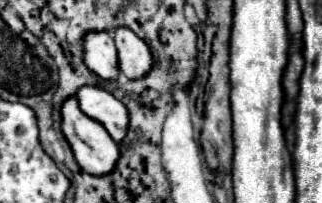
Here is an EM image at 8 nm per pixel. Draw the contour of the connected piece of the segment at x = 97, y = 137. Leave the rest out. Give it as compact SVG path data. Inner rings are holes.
M67 99L61 109L63 117L63 133L75 153L75 159L79 167L95 177L109 175L117 161L119 161L119 145L95 123L93 119L87 119L83 111L79 111L79 105L75 99Z

